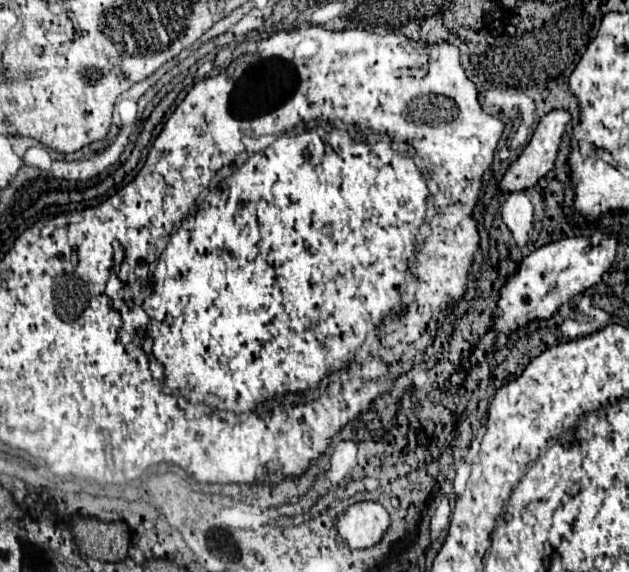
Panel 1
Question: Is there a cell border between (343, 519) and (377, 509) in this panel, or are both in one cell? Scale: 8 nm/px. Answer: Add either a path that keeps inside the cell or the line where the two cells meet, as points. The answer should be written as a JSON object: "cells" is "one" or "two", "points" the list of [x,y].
{"cells":"one","points":[[361,517]]}

